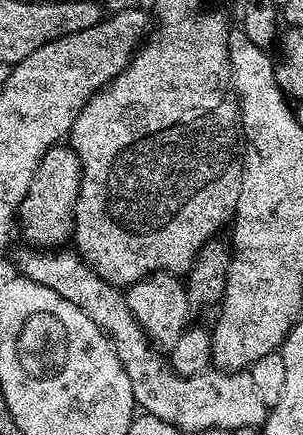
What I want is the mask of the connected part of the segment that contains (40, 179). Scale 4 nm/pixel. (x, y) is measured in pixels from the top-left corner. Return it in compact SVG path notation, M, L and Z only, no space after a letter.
M59 141L54 144L44 157L40 157L40 165L36 165L36 173L32 177L32 185L28 185L28 193L24 197L22 206L16 216L17 222L22 227L22 235L27 239L29 246L34 249L58 249L71 242L74 234L74 210L80 193L82 180L82 162L74 152L73 147Z

